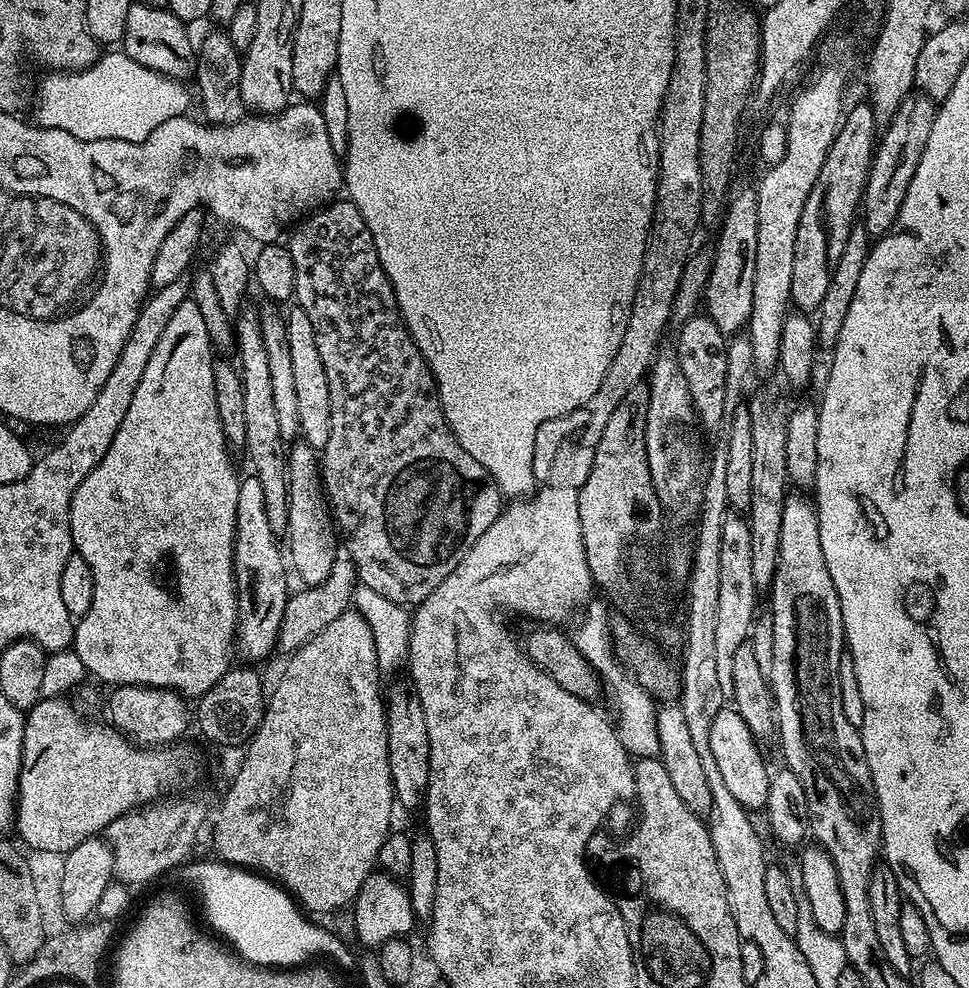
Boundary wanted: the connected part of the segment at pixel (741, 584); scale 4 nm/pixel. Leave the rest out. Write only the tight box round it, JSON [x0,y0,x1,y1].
[714,514,758,698]

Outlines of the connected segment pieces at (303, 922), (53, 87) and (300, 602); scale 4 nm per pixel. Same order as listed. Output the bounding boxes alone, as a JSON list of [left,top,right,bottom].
[[184,860,358,970],[34,51,194,142],[277,550,357,654]]

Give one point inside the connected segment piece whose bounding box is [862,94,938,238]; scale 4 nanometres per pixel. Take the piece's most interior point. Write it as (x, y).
(899, 147)

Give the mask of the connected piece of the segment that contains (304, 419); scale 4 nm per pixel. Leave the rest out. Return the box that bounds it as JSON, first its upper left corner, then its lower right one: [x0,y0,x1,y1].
[284,306,330,450]

